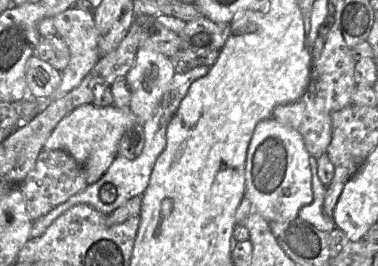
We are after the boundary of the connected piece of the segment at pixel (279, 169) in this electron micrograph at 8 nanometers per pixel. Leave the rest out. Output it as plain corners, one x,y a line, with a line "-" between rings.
273,117
255,126
245,164
245,197
267,222
294,219
303,206
313,201
309,158
304,139
296,130

